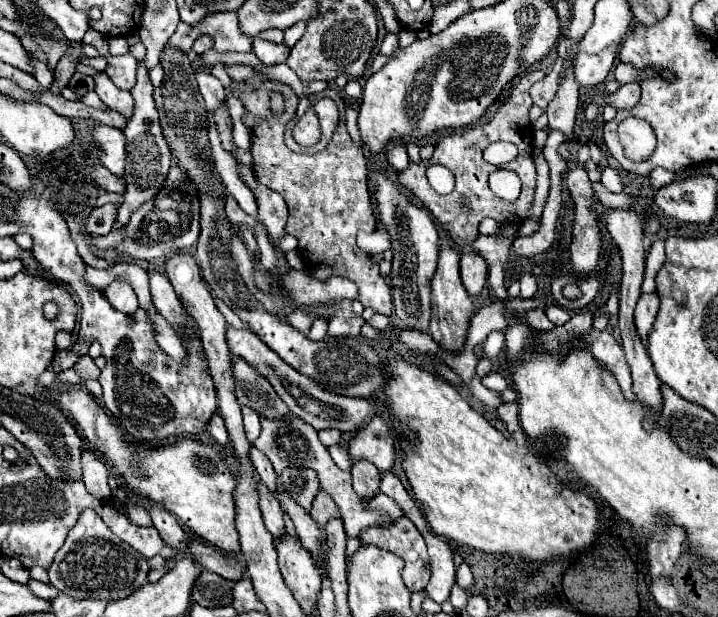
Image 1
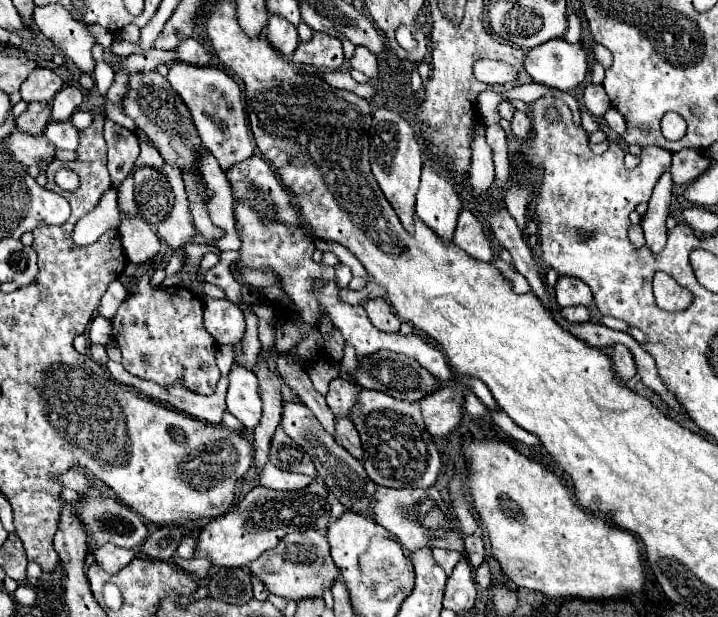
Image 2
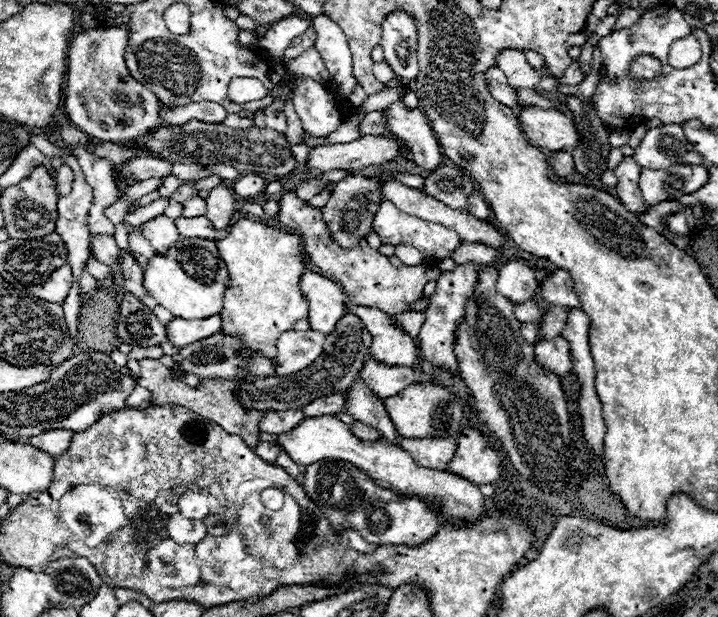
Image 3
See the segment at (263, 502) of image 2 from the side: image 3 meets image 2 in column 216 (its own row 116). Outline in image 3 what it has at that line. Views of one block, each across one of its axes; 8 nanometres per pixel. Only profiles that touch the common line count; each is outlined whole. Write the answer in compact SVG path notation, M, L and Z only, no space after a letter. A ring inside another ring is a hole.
M524 106L518 112L522 132L534 146L546 150L568 150L578 142L572 120L560 110L544 110L540 106Z

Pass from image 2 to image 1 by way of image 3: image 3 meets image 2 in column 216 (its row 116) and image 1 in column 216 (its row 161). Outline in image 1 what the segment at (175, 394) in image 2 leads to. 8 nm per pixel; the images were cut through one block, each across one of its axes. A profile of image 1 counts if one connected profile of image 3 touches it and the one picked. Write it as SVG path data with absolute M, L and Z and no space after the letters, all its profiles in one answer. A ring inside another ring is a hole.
M214 414L214 416L210 418L206 430L214 436L214 440L216 440L218 444L222 444L222 446L228 444L228 432L226 432L226 426L224 426L224 420L222 420L220 414Z

